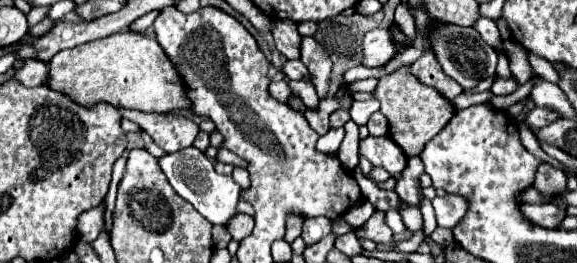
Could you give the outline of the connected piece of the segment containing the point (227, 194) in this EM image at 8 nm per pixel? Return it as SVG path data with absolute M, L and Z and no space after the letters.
M195 146L183 148L183 150L173 152L173 154L165 154L163 158L159 158L159 166L165 172L173 190L183 200L193 204L195 210L201 216L205 216L211 224L223 224L225 226L229 222L229 218L235 214L235 206L239 200L241 186L231 176L217 174L211 160L201 150L197 150Z

